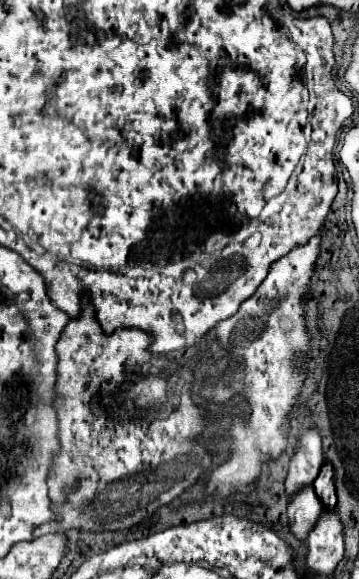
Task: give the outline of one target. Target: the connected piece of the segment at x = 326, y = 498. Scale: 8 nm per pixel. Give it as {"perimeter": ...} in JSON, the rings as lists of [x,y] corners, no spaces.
{"perimeter":[[[328,460],[322,462],[320,474],[314,480],[314,490],[324,504],[324,508],[334,508],[336,506],[336,486],[334,486],[334,468]]]}

